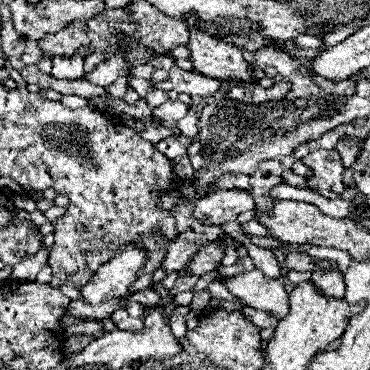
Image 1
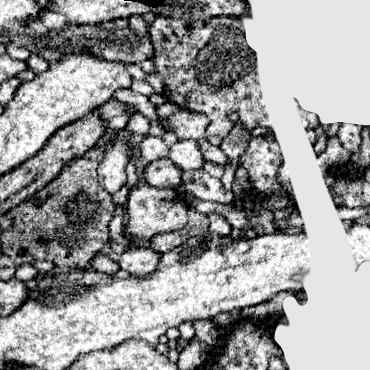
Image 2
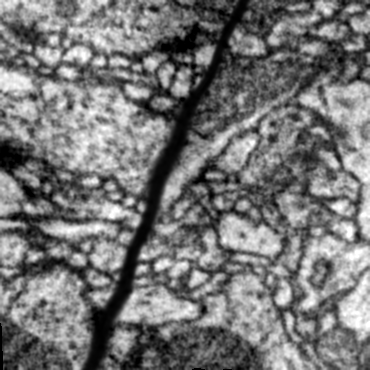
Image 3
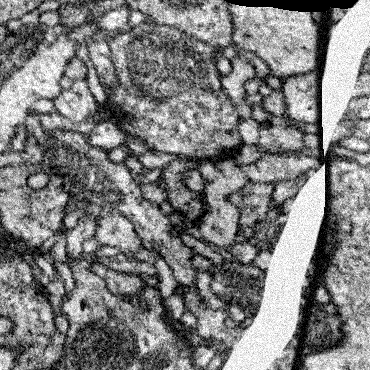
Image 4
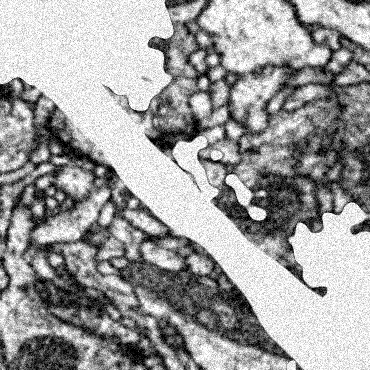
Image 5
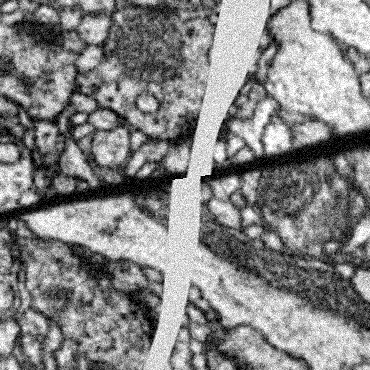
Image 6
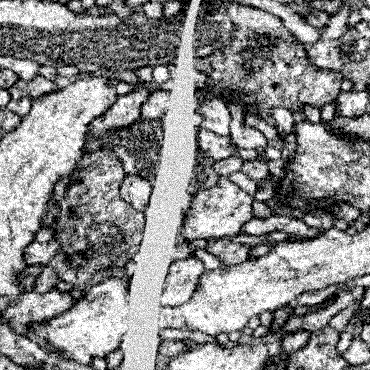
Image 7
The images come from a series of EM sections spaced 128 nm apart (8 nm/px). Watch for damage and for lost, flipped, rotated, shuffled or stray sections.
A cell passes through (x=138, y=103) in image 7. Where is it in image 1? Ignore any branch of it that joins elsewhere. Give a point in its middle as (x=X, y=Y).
(x=211, y=57)

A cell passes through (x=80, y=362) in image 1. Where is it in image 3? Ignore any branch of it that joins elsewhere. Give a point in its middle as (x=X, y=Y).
(x=149, y=306)

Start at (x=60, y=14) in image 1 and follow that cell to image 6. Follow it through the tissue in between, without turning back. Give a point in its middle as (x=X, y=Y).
(x=21, y=64)

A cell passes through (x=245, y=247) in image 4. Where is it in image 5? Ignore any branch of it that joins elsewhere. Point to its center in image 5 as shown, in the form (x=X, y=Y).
(x=199, y=265)

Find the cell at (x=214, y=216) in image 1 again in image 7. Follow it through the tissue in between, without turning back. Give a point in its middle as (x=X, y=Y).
(x=137, y=192)

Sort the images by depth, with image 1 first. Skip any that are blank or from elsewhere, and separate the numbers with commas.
1, 3, 7, 2, 6, 5, 4

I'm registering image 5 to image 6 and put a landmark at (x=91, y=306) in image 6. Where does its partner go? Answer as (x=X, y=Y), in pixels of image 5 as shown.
(x=77, y=366)

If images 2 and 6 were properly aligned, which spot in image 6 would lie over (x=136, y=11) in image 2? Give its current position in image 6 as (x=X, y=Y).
(x=276, y=13)

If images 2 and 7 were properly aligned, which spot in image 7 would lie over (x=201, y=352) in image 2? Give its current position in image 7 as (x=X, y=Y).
(x=261, y=346)

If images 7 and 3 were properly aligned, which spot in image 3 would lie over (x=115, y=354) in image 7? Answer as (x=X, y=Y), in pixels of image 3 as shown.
(x=278, y=298)

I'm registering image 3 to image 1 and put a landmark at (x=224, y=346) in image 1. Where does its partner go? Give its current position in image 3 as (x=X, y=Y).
(x=236, y=310)

